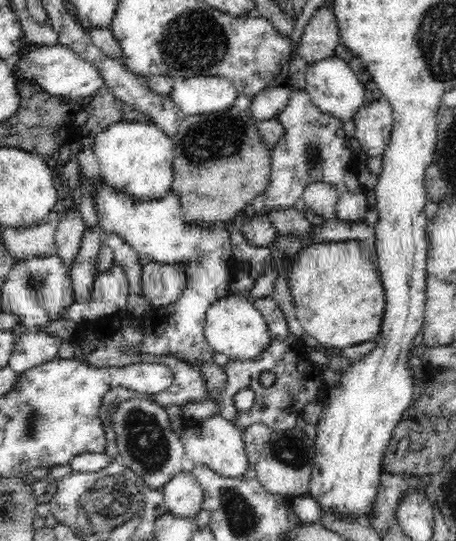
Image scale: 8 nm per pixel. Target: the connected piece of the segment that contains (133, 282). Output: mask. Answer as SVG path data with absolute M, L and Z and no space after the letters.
M117 234L105 235L106 243L114 253L114 263L124 270L128 287L135 295L142 295L140 275L144 265L139 264L140 255Z

